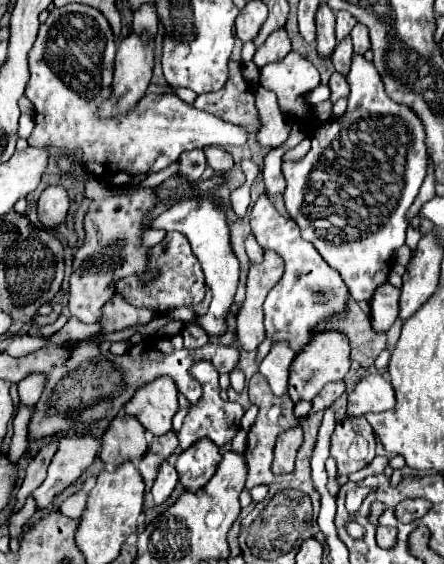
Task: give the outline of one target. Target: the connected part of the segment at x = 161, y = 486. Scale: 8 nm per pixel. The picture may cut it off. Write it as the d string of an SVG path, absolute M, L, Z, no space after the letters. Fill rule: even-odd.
M168 461L162 463L160 473L158 473L158 477L154 481L154 487L152 487L154 503L162 505L172 495L172 491L176 489L176 485L178 485L178 473L176 473L176 469Z

